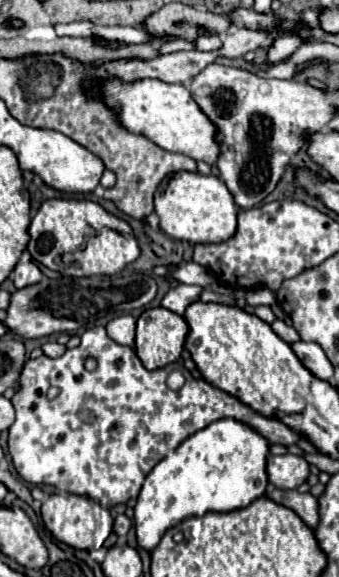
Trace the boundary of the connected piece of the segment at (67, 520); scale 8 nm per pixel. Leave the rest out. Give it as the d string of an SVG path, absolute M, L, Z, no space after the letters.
M53 493L41 507L45 527L63 543L75 549L100 549L113 531L113 517L97 501L71 493Z

